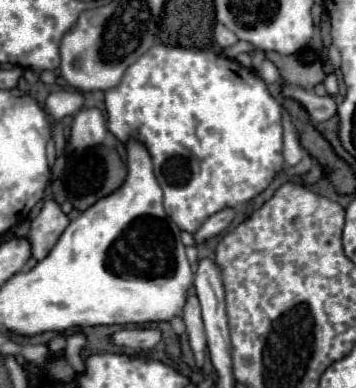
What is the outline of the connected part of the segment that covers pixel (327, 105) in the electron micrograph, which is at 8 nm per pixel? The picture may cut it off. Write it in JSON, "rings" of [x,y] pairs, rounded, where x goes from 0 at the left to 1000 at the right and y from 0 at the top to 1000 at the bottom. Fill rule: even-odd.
{"rings":[[[806,214],[789,219],[789,240],[795,250],[817,250],[829,255],[840,271],[851,271],[874,302],[874,312],[919,312],[924,302],[941,296],[947,286],[947,265],[935,250],[896,250],[879,235],[857,235],[857,229],[829,229]]]}

